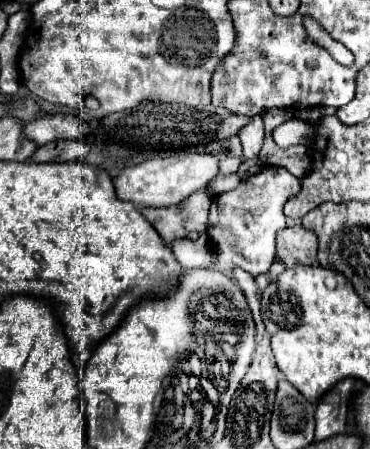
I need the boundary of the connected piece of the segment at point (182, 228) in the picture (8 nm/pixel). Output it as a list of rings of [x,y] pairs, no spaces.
[[[206,190],[194,192],[186,200],[168,208],[142,208],[142,216],[156,228],[160,238],[170,244],[176,238],[186,238],[188,232],[206,232],[212,196]]]

